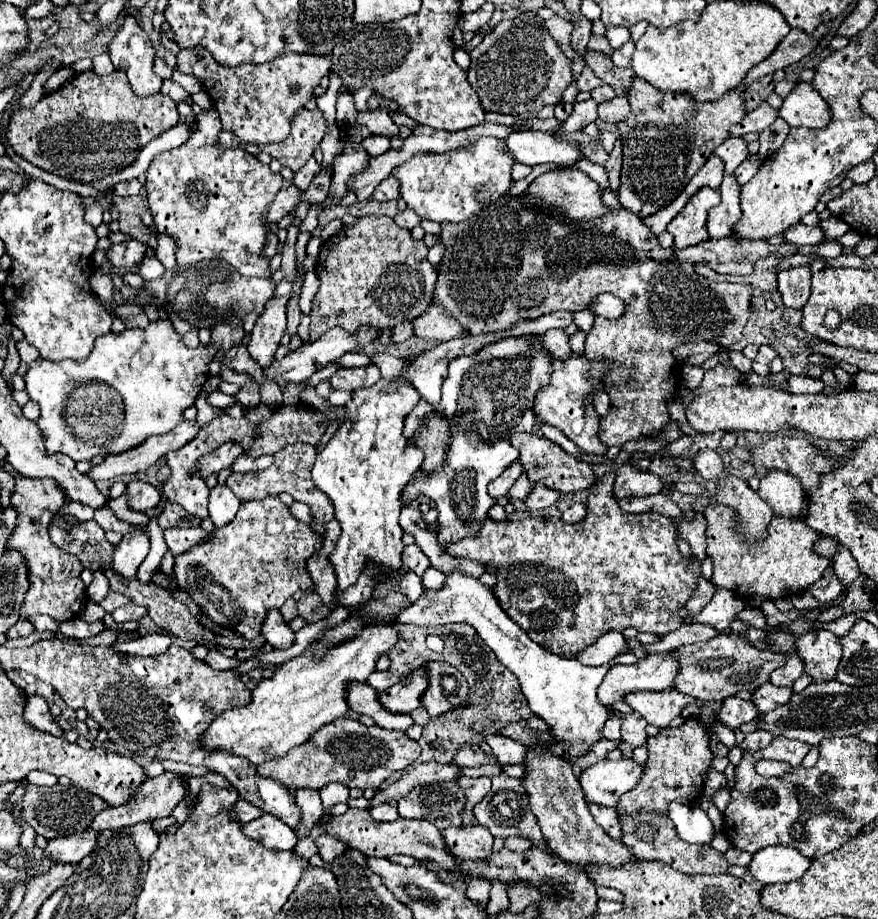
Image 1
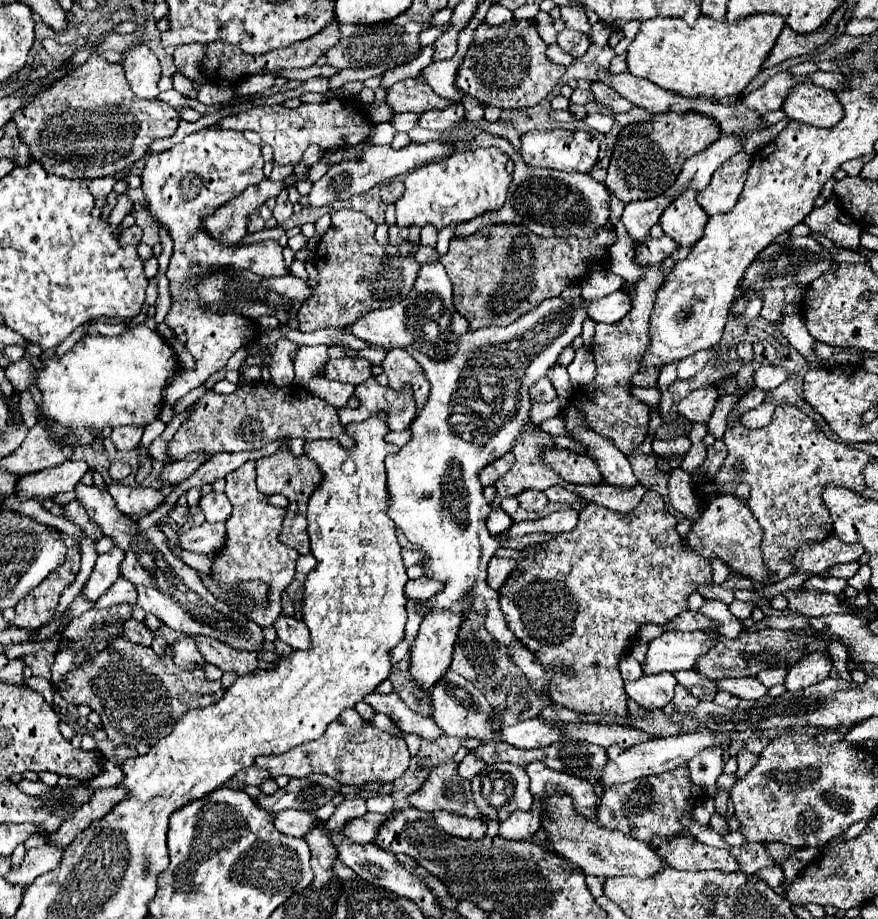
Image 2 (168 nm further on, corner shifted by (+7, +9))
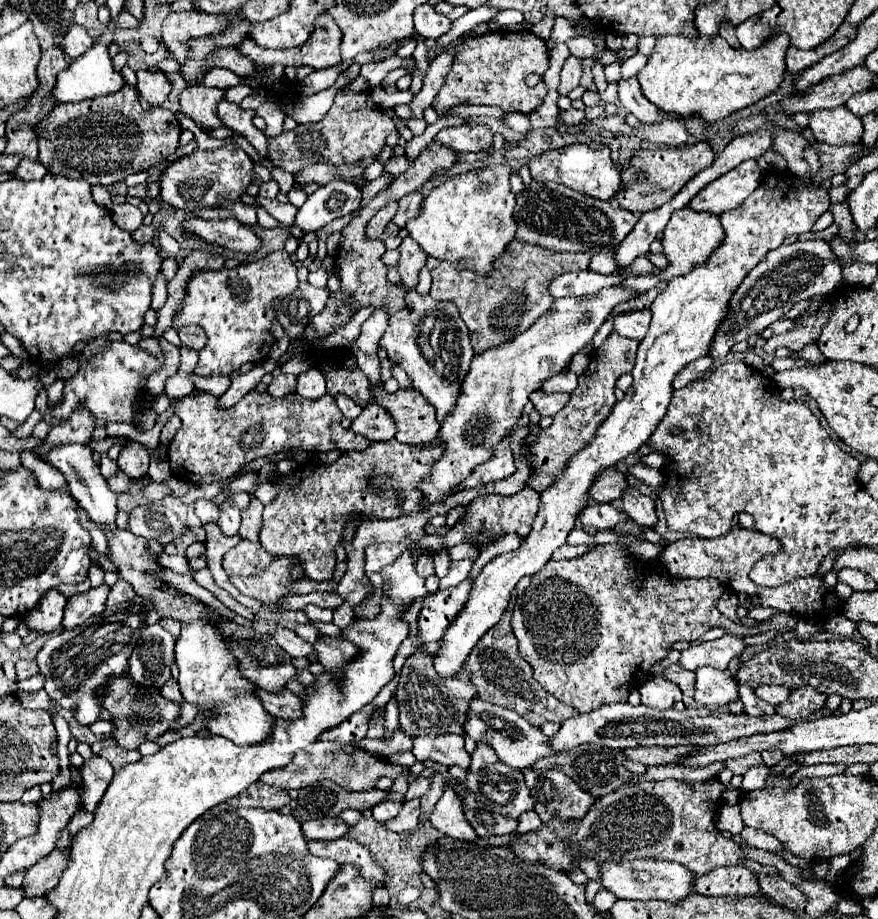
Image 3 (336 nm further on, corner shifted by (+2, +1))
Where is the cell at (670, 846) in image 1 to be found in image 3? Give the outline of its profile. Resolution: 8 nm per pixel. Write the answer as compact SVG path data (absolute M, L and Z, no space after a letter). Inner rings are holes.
M713 868L705 876L695 876L693 890L705 896L761 896L757 876L743 868Z

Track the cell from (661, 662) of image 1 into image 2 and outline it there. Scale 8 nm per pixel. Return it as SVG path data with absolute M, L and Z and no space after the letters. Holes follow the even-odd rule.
M664 632L660 638L650 642L642 670L644 674L692 670L696 658L706 654L716 640L716 632Z

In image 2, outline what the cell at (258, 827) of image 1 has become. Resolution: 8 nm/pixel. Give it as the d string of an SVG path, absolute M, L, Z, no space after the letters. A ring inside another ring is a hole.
M288 810L288 812L276 814L276 828L280 828L280 832L294 838L304 838L318 824L320 820L312 812Z

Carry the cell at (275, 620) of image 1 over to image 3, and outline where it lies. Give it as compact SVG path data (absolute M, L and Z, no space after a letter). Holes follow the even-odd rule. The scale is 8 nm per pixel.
M323 634L313 644L313 650L317 654L317 660L327 670L333 670L333 672L337 672L347 660L353 660L353 656L357 656L357 648L353 644L349 644L347 640L323 636Z

